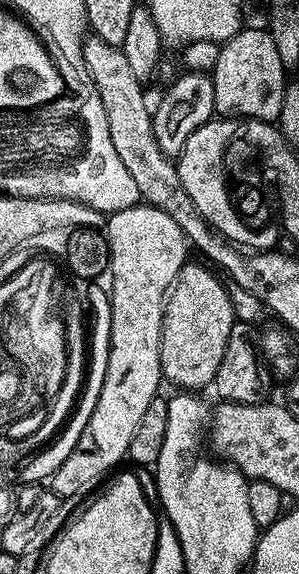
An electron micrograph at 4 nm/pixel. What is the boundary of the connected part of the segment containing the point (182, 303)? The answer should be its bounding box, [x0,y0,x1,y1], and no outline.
[161,262,237,390]

